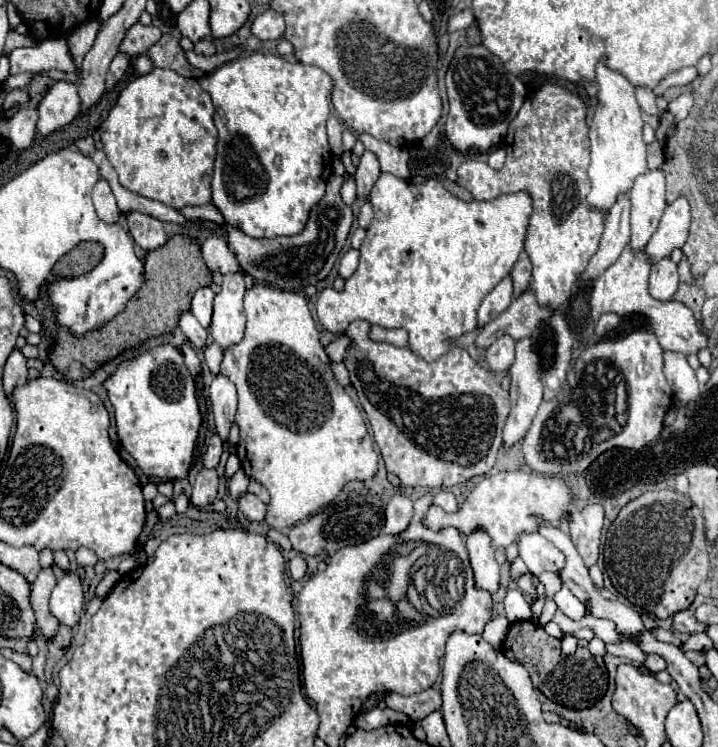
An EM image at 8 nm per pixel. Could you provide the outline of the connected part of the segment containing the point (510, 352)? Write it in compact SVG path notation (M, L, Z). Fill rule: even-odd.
M499 336L485 354L485 362L493 372L505 372L515 358L515 340L511 336Z

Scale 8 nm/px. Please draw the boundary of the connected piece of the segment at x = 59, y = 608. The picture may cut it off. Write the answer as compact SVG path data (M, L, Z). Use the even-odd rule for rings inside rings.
M69 570L63 574L63 578L55 584L49 600L51 614L67 626L75 626L81 618L85 602L85 588L77 572Z

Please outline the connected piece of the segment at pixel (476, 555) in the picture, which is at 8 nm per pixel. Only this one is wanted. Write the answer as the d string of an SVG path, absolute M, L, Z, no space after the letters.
M475 528L465 538L465 546L469 550L477 588L489 590L493 594L499 588L499 564L495 560L495 548L491 546L489 534L483 528Z

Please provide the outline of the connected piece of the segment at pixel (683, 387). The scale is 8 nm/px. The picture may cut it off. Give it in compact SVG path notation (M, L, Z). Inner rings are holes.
M665 352L665 378L673 388L673 396L681 404L699 400L701 390L695 378L695 370L687 364L687 358L679 352Z

